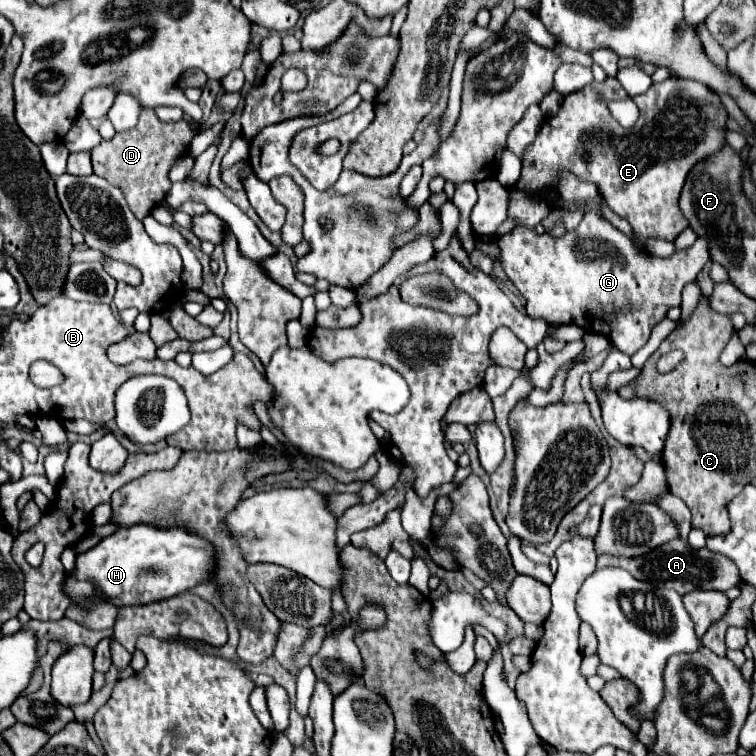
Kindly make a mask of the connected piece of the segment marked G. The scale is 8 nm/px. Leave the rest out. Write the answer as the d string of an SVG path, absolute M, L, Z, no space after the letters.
M584 214L578 228L566 232L562 238L552 238L550 234L538 234L528 228L514 228L512 232L498 238L502 250L502 268L512 280L512 284L526 298L526 312L532 318L542 318L548 324L574 324L584 332L606 336L618 350L632 356L650 338L652 328L666 318L668 308L680 306L682 288L696 280L696 274L704 268L708 258L706 240L698 238L690 248L676 250L668 258L658 258L642 252L634 242L614 228L608 220L598 214Z

